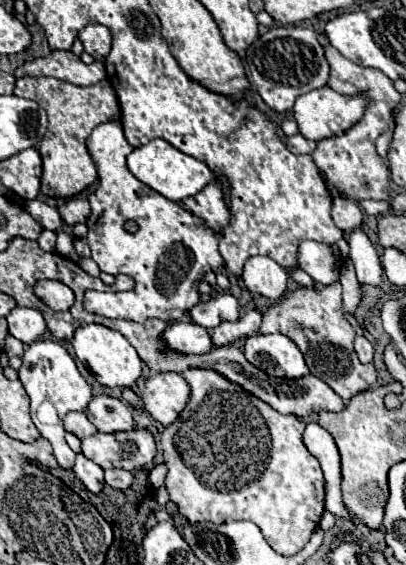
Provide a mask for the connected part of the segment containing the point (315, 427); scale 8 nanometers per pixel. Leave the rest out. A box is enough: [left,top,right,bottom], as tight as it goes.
[304,422,352,520]

